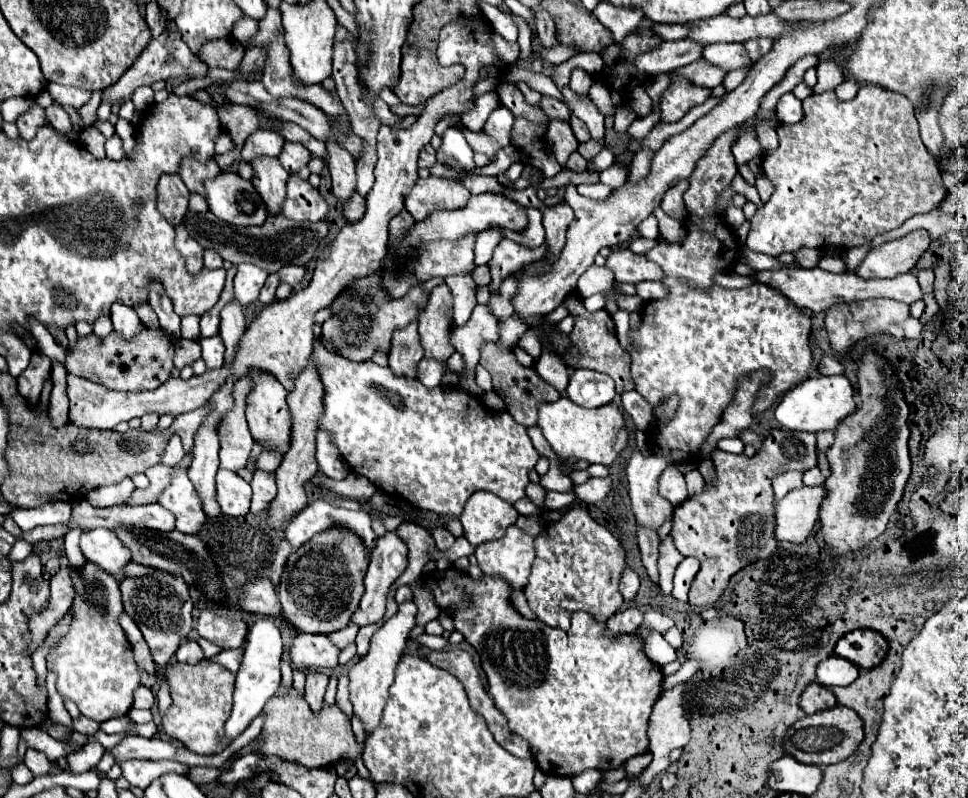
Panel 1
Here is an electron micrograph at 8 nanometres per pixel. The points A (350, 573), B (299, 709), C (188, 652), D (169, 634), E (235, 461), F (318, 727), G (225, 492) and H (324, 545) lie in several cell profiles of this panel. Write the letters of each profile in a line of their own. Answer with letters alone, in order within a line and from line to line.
A H
B F
C
D
E
G

